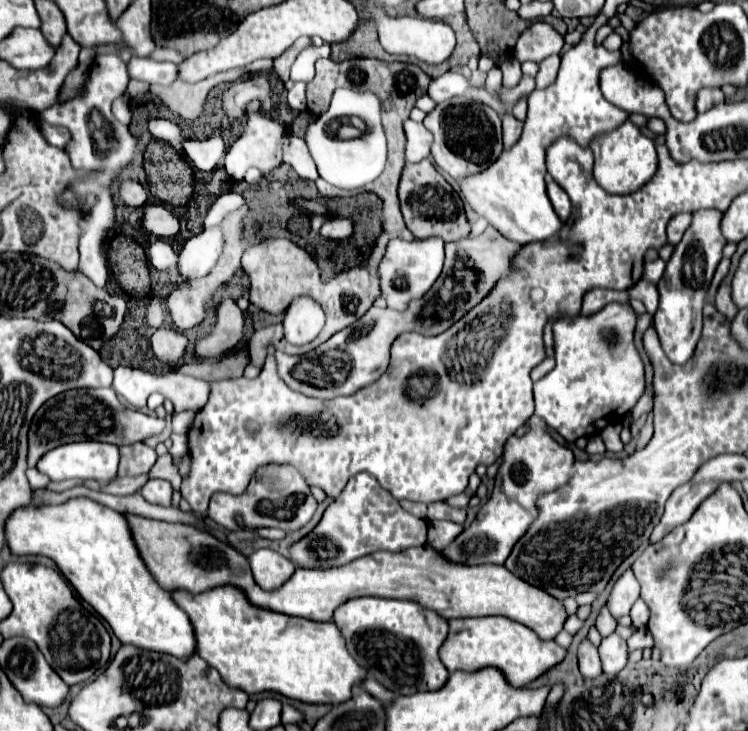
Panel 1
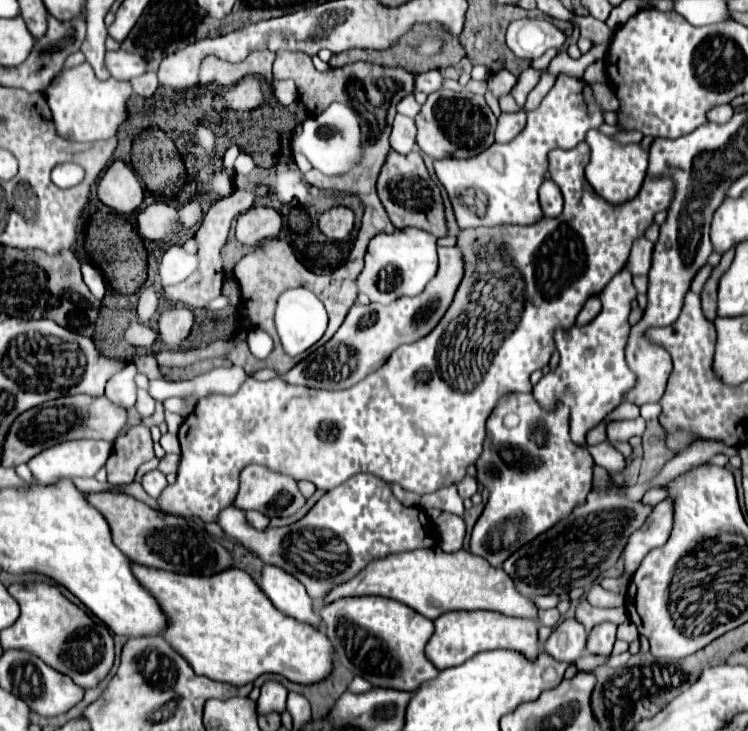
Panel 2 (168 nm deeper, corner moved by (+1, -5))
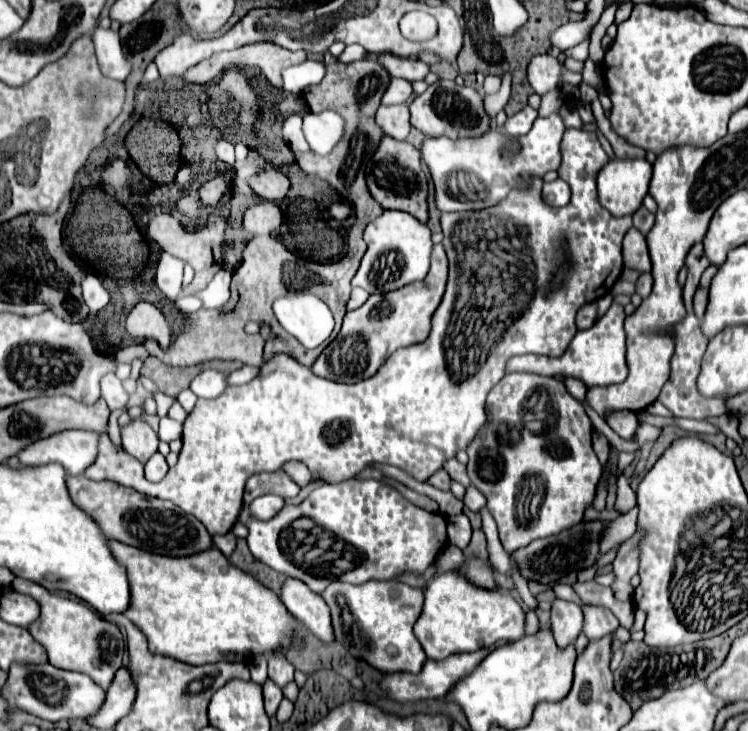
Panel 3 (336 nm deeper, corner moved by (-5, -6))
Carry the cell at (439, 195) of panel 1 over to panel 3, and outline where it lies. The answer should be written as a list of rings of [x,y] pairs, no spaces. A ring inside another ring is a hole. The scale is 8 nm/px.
[[[383,136],[375,156],[371,156],[365,166],[365,180],[371,196],[385,210],[403,210],[413,214],[417,220],[427,222],[427,180],[421,170],[421,158],[415,146],[393,140],[391,136]]]

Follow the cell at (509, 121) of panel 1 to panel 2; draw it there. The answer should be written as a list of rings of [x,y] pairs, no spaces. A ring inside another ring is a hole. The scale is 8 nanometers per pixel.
[[[525,111],[501,113],[495,131],[497,143],[509,143],[513,137],[517,137],[523,131],[523,127],[525,127]]]

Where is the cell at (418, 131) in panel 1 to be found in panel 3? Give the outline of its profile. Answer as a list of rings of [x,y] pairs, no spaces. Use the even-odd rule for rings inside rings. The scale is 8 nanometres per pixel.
[[[397,104],[397,106],[381,106],[375,116],[377,124],[381,124],[381,130],[397,140],[405,140],[411,128],[409,122],[409,108],[407,104]]]

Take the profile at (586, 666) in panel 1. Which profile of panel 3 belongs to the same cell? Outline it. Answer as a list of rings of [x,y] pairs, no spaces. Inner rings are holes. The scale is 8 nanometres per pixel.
[[[555,598],[551,602],[551,628],[553,628],[555,640],[561,648],[575,642],[575,638],[583,630],[581,606],[575,602]]]

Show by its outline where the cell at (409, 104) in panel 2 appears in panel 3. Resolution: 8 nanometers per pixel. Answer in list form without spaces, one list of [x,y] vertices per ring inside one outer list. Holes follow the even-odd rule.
[[[391,78],[389,80],[389,88],[385,90],[385,96],[381,98],[381,104],[403,104],[411,98],[413,94],[413,88],[411,88],[411,82],[407,80],[401,80],[401,78]]]

